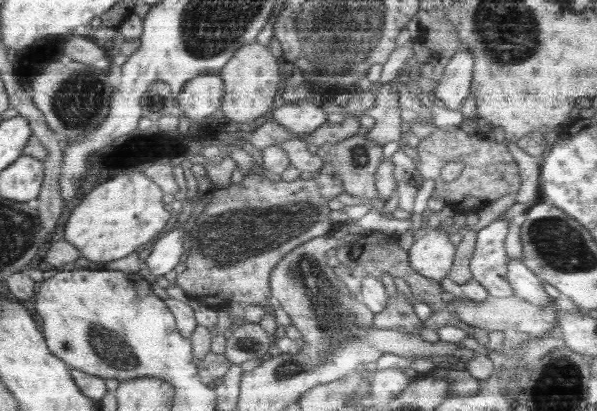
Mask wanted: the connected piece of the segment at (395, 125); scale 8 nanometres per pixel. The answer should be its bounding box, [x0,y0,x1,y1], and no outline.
[363,84,404,147]

